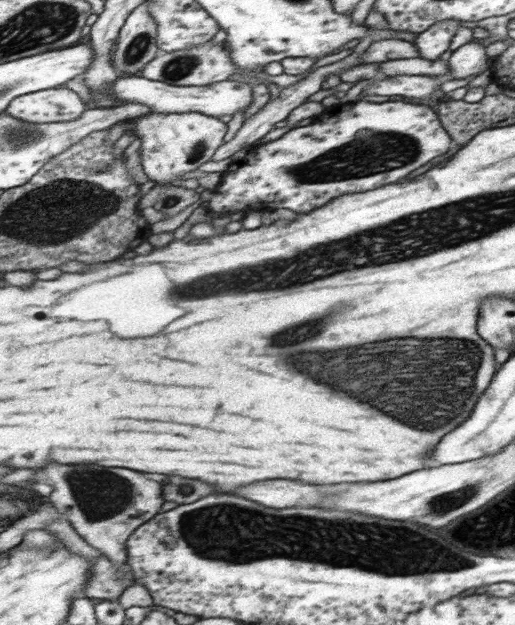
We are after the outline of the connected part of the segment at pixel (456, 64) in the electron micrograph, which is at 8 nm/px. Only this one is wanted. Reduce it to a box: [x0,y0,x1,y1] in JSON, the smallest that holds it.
[446,38,487,80]

